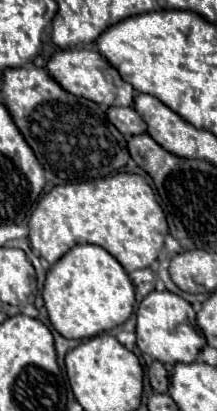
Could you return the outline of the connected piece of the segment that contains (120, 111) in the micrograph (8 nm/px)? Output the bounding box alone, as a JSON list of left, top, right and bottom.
[107,106,147,136]

